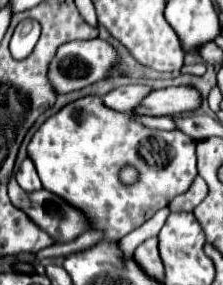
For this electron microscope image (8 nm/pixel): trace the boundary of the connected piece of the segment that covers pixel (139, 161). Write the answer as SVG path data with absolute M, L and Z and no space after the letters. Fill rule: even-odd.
M83 96L63 106L51 118L47 118L33 134L27 146L27 156L33 160L37 174L43 182L43 188L55 192L71 206L81 208L89 216L91 226L103 230L107 240L119 240L121 236L129 234L133 228L149 220L159 208L165 208L175 196L187 192L193 178L197 176L195 140L191 140L179 130L161 132L145 128L133 122L127 114L107 108L99 96ZM125 164L135 166L141 174L139 180L131 186L123 186L117 176Z

